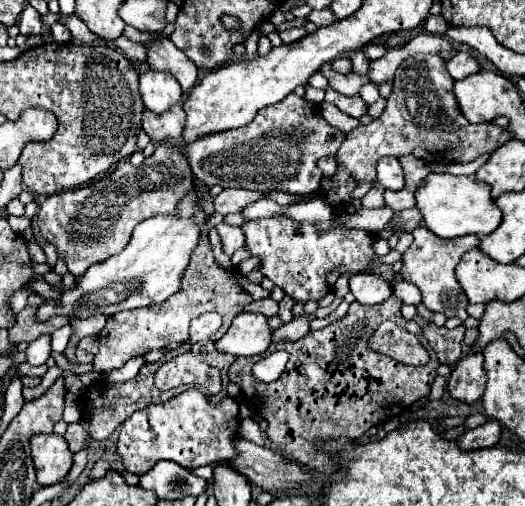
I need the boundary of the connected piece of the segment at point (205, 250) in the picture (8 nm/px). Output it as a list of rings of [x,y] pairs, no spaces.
[[[207,232],[200,233],[200,242],[192,252],[190,264],[182,274],[180,290],[166,300],[166,304],[158,304],[154,308],[134,310],[134,312],[120,312],[118,316],[110,316],[106,326],[98,334],[100,350],[94,356],[94,370],[108,372],[114,368],[122,368],[130,358],[142,356],[154,348],[164,348],[170,344],[184,344],[190,340],[188,326],[194,318],[206,312],[218,312],[222,316],[222,326],[210,337],[211,341],[220,339],[228,330],[230,322],[250,304],[252,298],[232,280],[232,272],[224,272],[216,264]]]

